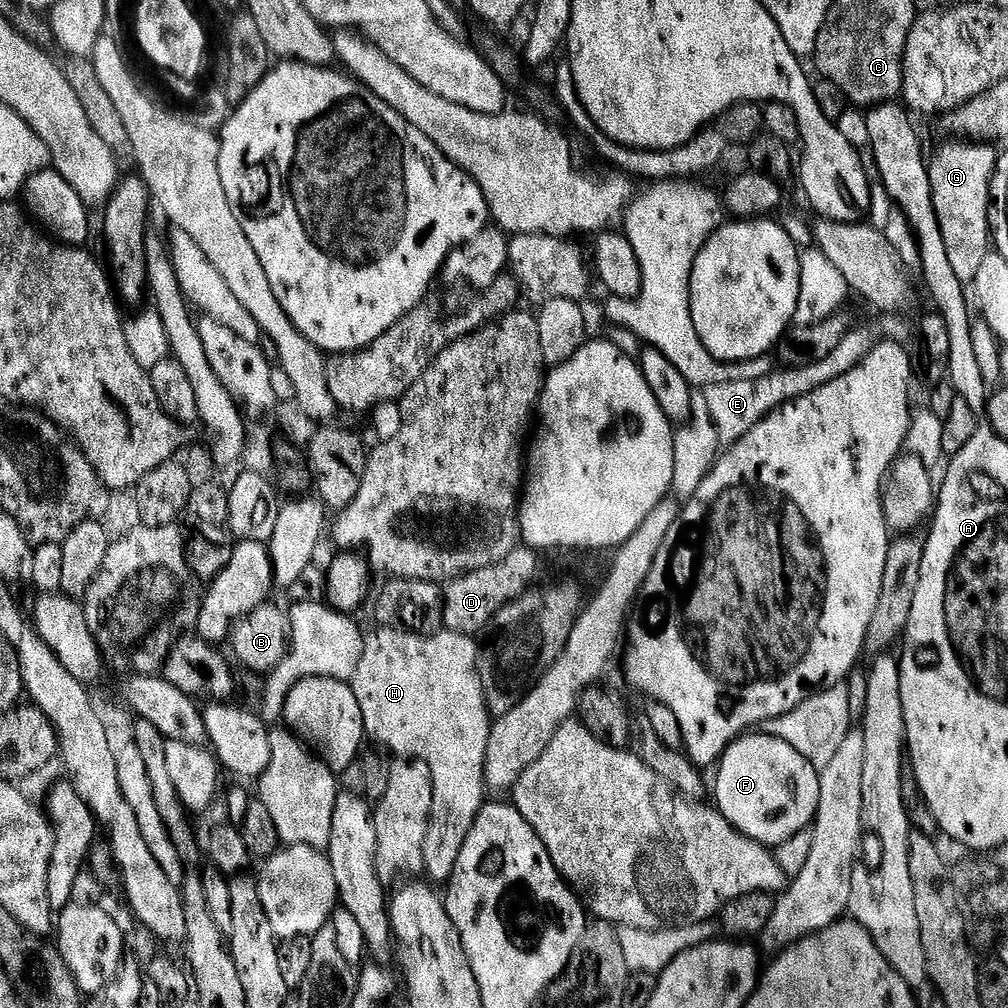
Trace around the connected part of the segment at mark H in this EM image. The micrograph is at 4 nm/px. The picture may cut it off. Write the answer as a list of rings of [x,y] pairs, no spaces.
[[[377,627],[375,631],[365,639],[350,681],[354,698],[358,698],[364,730],[371,739],[373,736],[378,743],[385,744],[380,746],[389,753],[396,752],[392,754],[397,757],[421,760],[430,766],[432,820],[426,830],[426,842],[422,842],[423,875],[429,876],[427,879],[433,885],[444,886],[452,879],[458,854],[462,854],[462,842],[486,803],[484,759],[493,721],[484,701],[480,672],[476,669],[478,644],[473,637],[447,630],[435,636],[415,636],[413,632],[396,632],[393,628]]]

